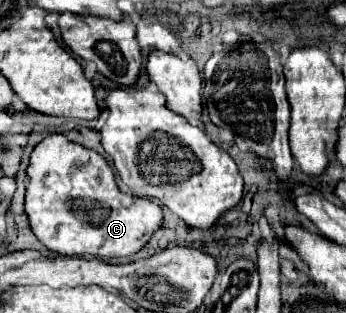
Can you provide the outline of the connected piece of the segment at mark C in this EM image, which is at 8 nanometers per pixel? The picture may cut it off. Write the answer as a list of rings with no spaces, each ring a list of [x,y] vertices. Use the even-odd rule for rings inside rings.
[[[50,133],[34,147],[26,175],[28,175],[28,187],[26,187],[24,209],[30,221],[30,229],[42,245],[46,245],[50,251],[58,255],[66,255],[66,257],[90,255],[100,259],[128,257],[134,255],[148,241],[154,229],[158,229],[158,225],[162,223],[160,205],[136,195],[122,193],[116,185],[116,177],[110,165],[106,163],[106,159],[84,145],[76,145],[68,141],[66,135],[62,133]],[[74,199],[86,199],[96,203],[72,203]]]

